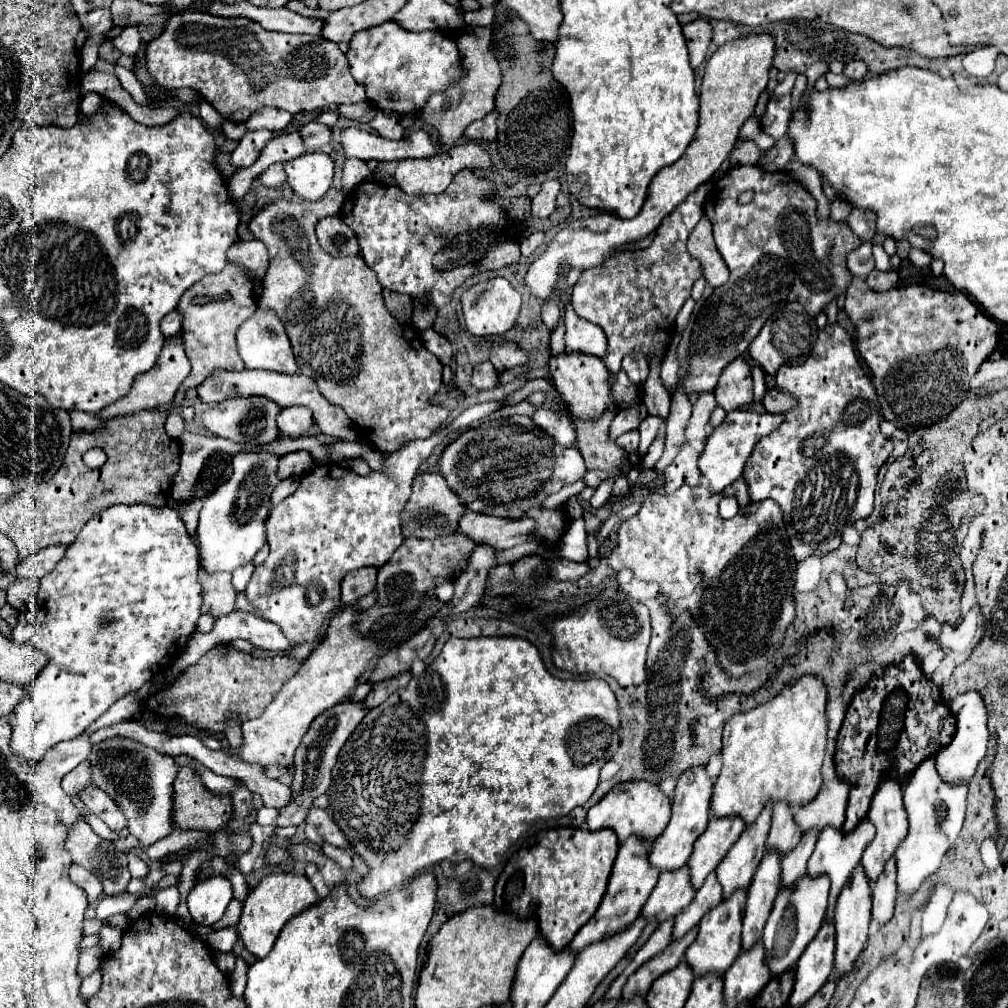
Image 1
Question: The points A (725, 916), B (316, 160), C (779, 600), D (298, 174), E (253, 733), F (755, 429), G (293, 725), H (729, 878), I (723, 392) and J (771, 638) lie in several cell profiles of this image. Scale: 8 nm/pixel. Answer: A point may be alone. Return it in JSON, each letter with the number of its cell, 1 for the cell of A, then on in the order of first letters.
{"A":1,"B":2,"C":3,"D":2,"E":4,"F":5,"G":4,"H":6,"I":7,"J":3}

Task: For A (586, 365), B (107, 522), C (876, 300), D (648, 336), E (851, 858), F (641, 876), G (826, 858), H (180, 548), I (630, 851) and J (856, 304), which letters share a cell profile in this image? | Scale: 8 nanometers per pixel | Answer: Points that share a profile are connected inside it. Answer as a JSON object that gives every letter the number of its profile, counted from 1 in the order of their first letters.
{"A":1,"B":2,"C":3,"D":4,"E":5,"F":6,"G":5,"H":2,"I":6,"J":3}

